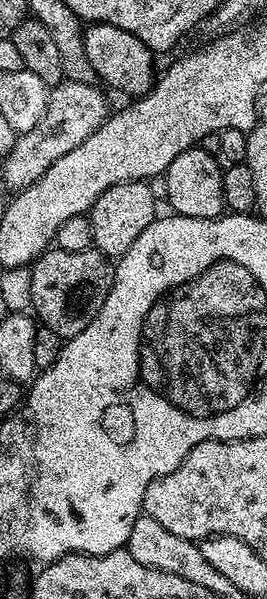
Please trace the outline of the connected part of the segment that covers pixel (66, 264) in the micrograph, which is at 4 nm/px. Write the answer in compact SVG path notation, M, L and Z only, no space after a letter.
M57 247L44 252L30 265L29 271L31 308L38 323L64 338L81 334L81 330L85 330L85 326L97 318L115 277L112 261L102 252L70 252Z

